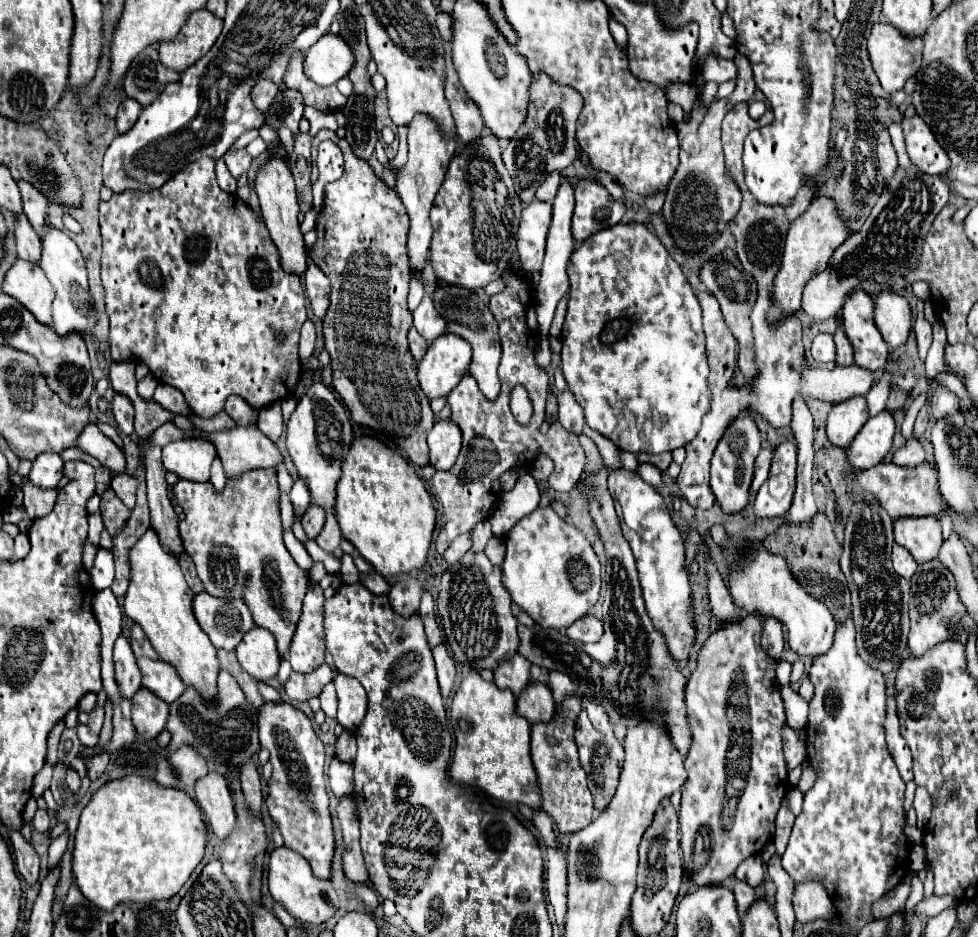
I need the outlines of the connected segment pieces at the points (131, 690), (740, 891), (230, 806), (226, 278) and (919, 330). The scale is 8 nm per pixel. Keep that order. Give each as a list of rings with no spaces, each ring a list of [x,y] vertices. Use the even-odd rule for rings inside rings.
[[[120,635],[114,645],[114,677],[120,697],[124,699],[132,699],[140,689],[140,669],[136,665],[132,647],[124,635]]]
[[[736,881],[732,883],[732,889],[734,889],[734,895],[736,895],[736,903],[738,903],[738,911],[740,915],[744,915],[744,911],[748,911],[748,907],[752,907],[758,899],[758,893],[754,887],[750,887],[748,883],[742,883],[742,881]]]
[[[210,771],[206,777],[196,781],[194,793],[198,805],[208,817],[210,829],[220,841],[224,841],[236,825],[236,811],[228,781],[220,773]]]
[[[200,157],[200,161],[192,161],[192,165],[186,165],[176,173],[176,177],[168,179],[160,189],[154,191],[124,191],[114,193],[110,201],[100,203],[100,229],[102,229],[102,285],[106,291],[106,311],[110,317],[110,349],[114,361],[126,361],[130,353],[134,353],[138,359],[146,361],[150,367],[150,373],[160,383],[168,383],[176,389],[180,389],[190,403],[194,415],[198,417],[212,417],[220,411],[224,411],[224,403],[230,395],[242,397],[250,407],[262,409],[276,401],[282,401],[284,397],[292,397],[296,391],[296,385],[302,377],[302,363],[298,357],[298,339],[300,339],[300,327],[306,321],[306,297],[300,283],[300,277],[288,275],[278,259],[278,251],[272,245],[268,231],[258,215],[238,199],[234,193],[226,193],[218,187],[216,173],[214,173],[216,161],[212,157]],[[286,333],[284,341],[278,341],[278,335]]]
[[[922,300],[917,301],[917,318],[916,318],[916,341],[918,341],[918,355],[920,359],[924,361],[926,359],[926,353],[928,353],[928,347],[932,343],[932,325],[926,321],[923,313],[924,302]]]

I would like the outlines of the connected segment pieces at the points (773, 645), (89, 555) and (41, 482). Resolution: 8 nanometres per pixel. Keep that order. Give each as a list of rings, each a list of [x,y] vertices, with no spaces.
[[[766,619],[766,621],[764,621],[760,645],[762,645],[762,649],[764,649],[770,657],[780,659],[780,653],[782,653],[782,647],[784,647],[782,625],[780,625],[780,621],[778,621],[778,623],[776,623],[774,619]]]
[[[87,538],[85,541],[82,555],[82,563],[87,571],[92,568],[96,553],[97,548],[95,548],[95,546]]]
[[[42,453],[32,463],[30,481],[40,489],[56,489],[62,477],[64,477],[64,461],[56,453]]]

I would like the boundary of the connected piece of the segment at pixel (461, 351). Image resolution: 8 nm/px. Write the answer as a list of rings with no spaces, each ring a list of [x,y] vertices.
[[[444,333],[430,343],[424,359],[418,363],[418,381],[428,399],[446,397],[468,373],[472,349],[458,335]]]

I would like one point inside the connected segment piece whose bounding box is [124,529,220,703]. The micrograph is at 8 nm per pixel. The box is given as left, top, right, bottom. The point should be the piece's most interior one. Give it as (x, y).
(158, 598)

